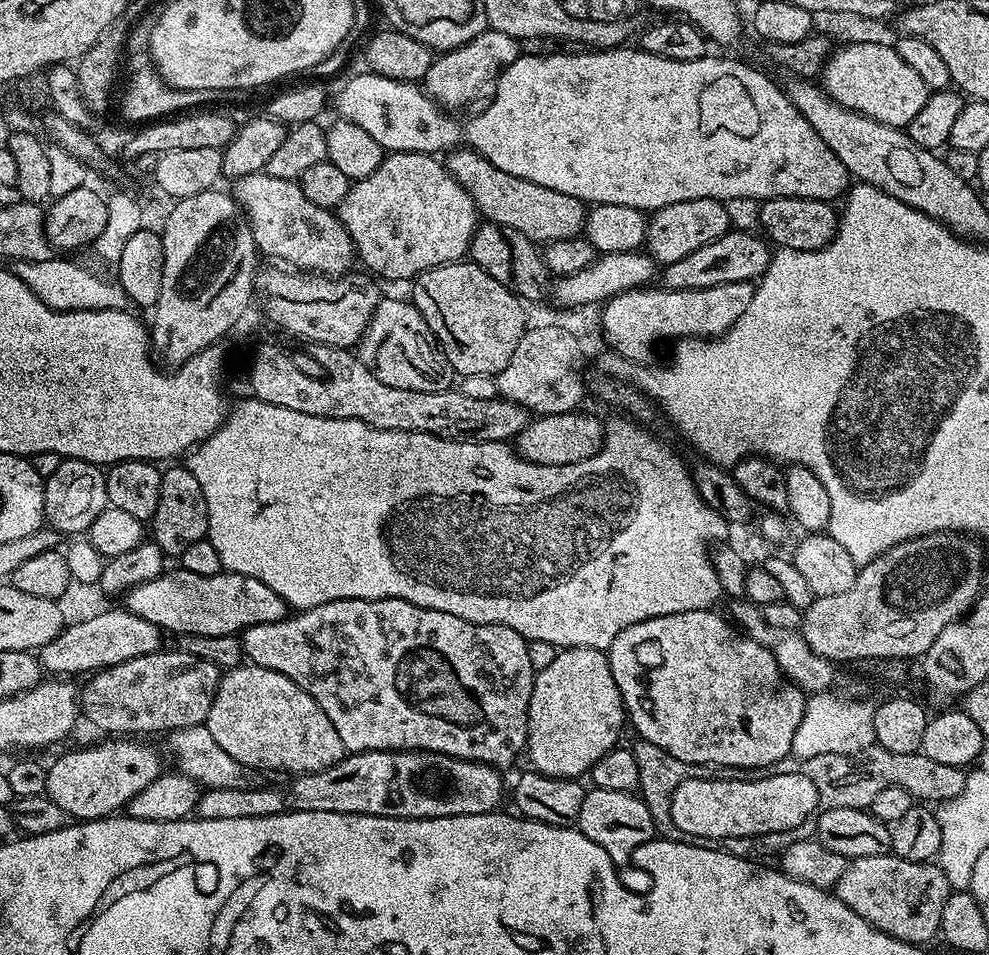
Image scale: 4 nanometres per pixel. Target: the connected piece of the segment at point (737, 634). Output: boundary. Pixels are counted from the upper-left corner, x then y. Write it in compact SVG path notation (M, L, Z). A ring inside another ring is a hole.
M703 608L702 610L686 610L678 614L666 614L658 618L650 618L646 622L638 622L634 626L626 626L622 630L622 634L618 634L612 645L606 649L610 670L614 674L614 682L618 682L618 690L624 699L627 719L630 721L631 727L633 724L640 731L639 739L654 742L654 746L662 746L662 750L666 754L672 754L674 758L680 759L689 766L714 763L722 769L736 767L743 770L749 770L749 768L768 770L771 769L774 762L785 759L792 751L794 730L798 730L804 717L806 693L784 674L769 648L762 646L757 640L753 640L751 636L741 631L739 627L733 626L727 619L725 620L716 613L716 610Z

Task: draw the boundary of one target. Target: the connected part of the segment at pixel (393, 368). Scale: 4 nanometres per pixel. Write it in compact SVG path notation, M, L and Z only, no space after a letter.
M381 299L358 345L358 356L386 386L398 386L398 390L447 392L454 384L450 362L436 335L426 326L426 318L422 318L415 304L404 300Z

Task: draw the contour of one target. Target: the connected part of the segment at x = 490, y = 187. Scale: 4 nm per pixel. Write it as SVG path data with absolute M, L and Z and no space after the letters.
M459 146L446 159L446 167L451 176L470 194L476 203L476 211L485 221L502 226L510 226L510 230L518 230L518 234L526 234L526 238L535 240L543 246L581 235L586 219L586 205L583 200L562 194L550 186L538 186L526 178L518 178L514 174L506 174L506 170L498 170L494 162L490 162L473 148Z

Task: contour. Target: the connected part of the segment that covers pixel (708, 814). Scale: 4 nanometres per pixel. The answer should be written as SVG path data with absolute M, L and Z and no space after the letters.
M771 773L764 778L685 777L671 800L671 816L685 837L720 842L724 838L765 836L766 833L791 832L804 824L819 807L816 783L798 774Z

